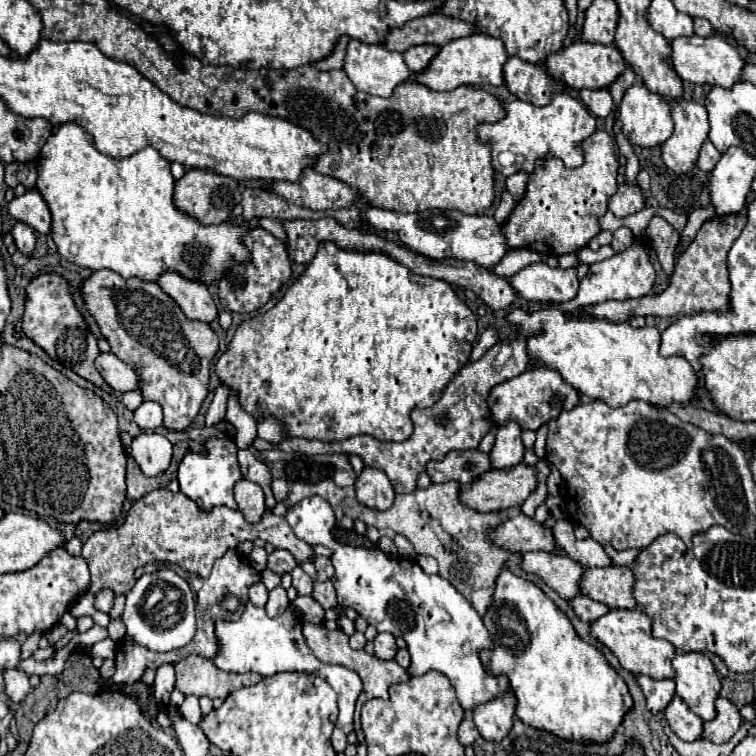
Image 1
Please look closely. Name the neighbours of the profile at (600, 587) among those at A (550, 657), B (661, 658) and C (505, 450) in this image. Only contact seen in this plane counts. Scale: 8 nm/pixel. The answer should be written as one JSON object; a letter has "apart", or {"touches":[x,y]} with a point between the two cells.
{"A":"apart","B":{"touches":[624,608]},"C":"apart"}

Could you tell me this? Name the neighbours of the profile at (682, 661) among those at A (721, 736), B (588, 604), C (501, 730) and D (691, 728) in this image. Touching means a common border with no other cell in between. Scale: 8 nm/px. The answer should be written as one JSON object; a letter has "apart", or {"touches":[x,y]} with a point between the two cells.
{"A":{"touches":[715,709]},"B":"apart","C":"apart","D":{"touches":[689,707]}}

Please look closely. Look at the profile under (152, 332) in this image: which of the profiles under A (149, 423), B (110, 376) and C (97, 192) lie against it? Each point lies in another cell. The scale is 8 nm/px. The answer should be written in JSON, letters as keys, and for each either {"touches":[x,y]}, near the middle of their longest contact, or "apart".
{"A":{"touches":[160,406]},"B":{"touches":[129,365]},"C":{"touches":[124,277]}}

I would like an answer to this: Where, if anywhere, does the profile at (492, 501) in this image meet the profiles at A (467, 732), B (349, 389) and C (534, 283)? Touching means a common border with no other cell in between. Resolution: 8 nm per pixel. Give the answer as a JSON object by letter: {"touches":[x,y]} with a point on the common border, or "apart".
{"A":"apart","B":"apart","C":"apart"}

